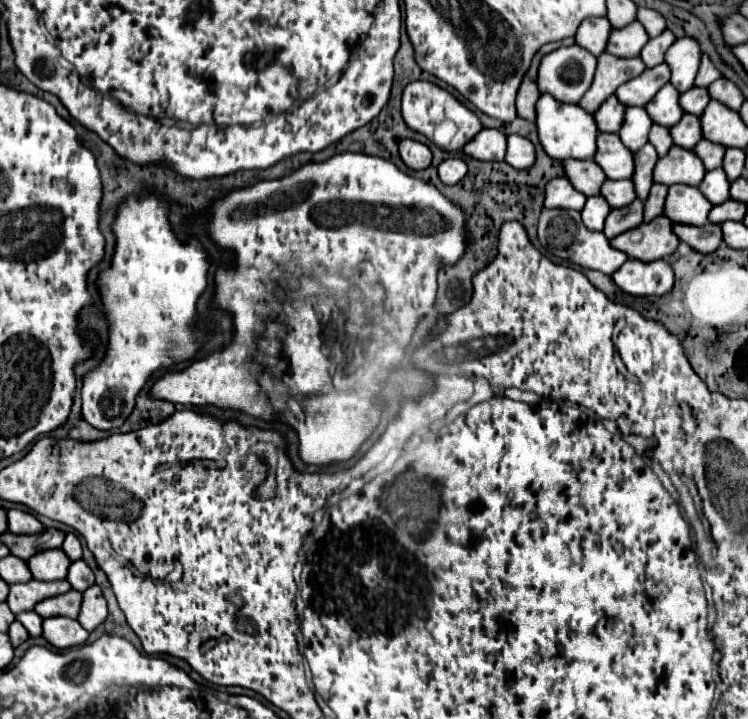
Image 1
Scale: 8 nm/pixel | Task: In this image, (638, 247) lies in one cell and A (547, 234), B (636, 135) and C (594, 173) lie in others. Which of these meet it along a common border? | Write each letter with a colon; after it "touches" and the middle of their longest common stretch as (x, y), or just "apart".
A: touches (618, 249)
B: apart
C: apart

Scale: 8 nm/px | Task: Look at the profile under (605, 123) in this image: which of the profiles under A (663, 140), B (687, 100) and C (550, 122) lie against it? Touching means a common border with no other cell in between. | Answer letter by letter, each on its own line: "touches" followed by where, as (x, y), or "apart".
A: apart
B: apart
C: touches (595, 121)

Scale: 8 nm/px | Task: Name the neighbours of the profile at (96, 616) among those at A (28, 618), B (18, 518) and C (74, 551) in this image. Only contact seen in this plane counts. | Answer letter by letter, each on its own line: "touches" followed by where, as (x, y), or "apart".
A: apart
B: apart
C: apart

